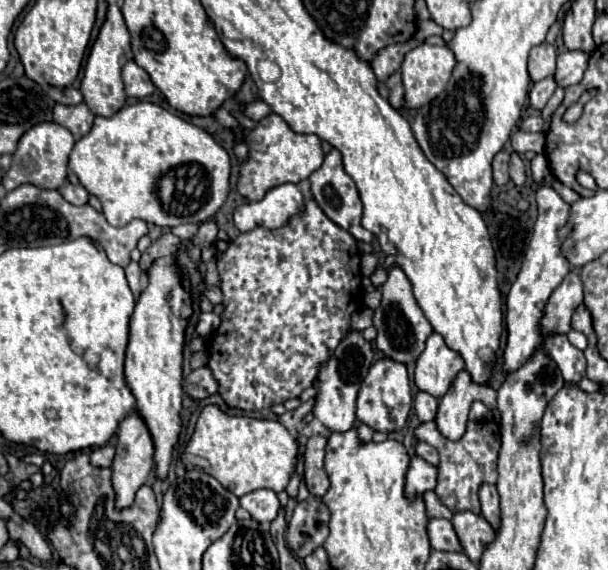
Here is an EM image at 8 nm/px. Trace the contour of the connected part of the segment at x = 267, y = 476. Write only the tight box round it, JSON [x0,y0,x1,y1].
[181,405,295,497]

